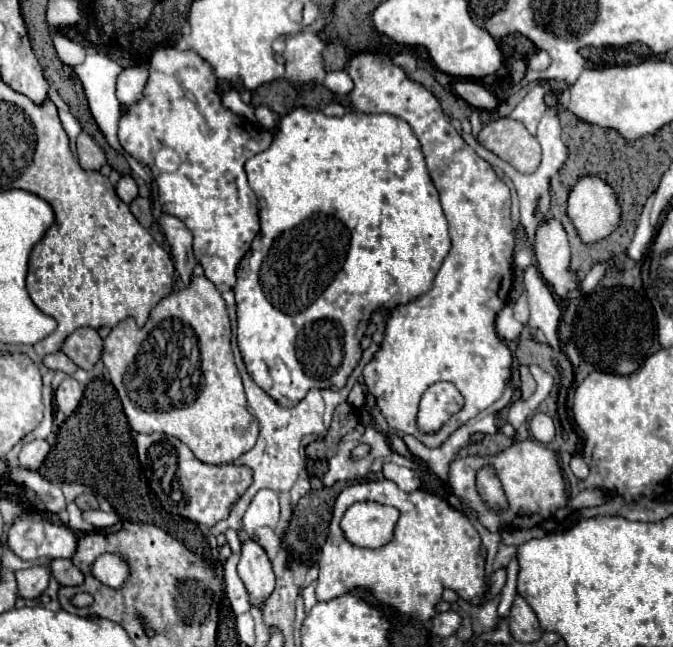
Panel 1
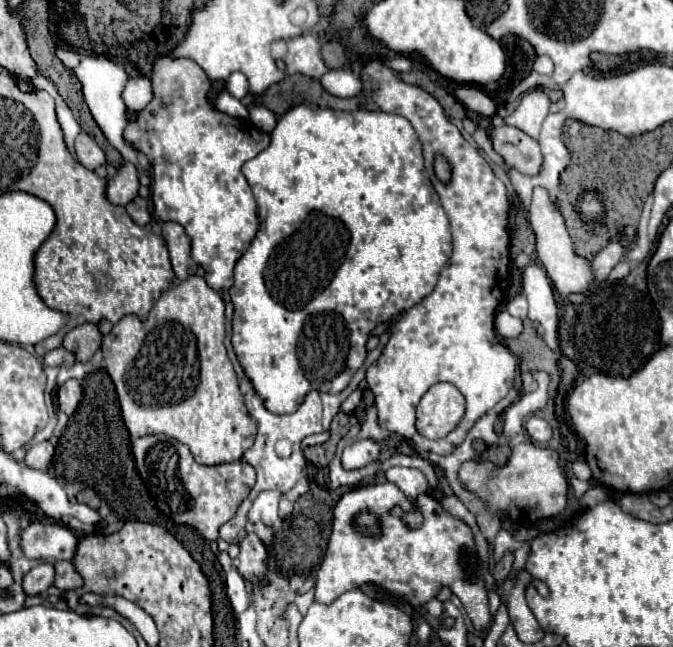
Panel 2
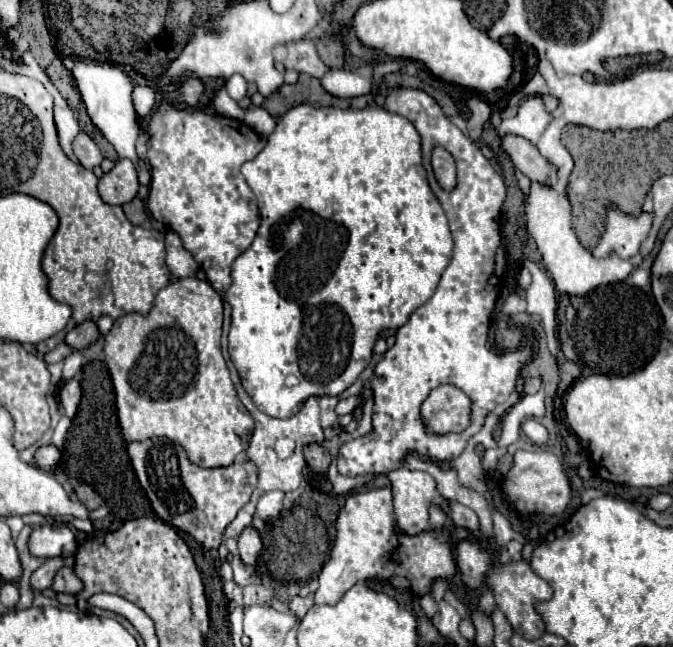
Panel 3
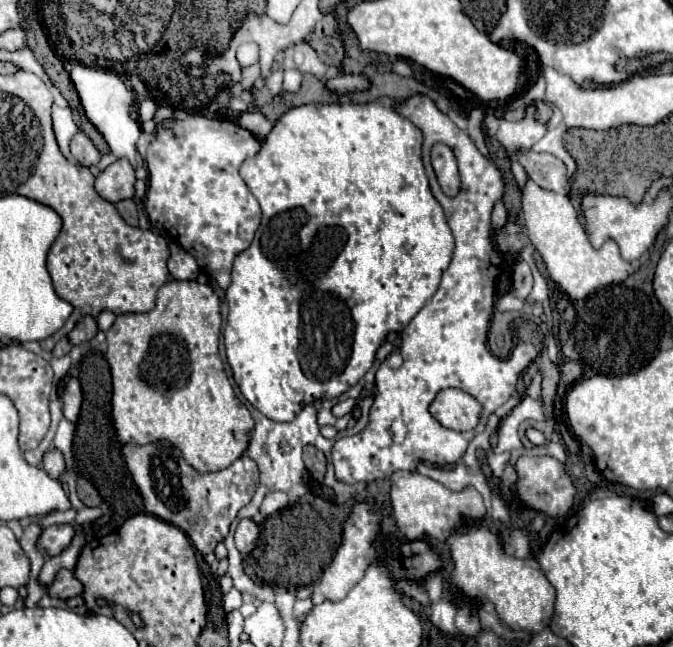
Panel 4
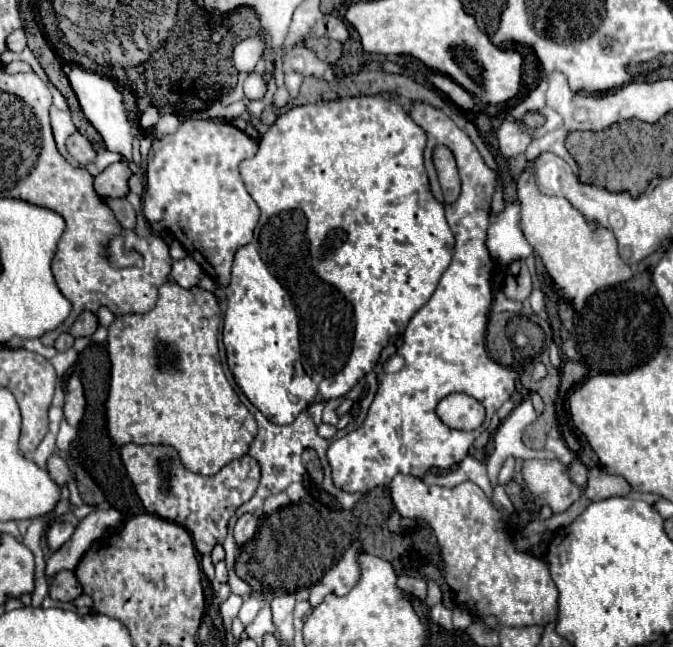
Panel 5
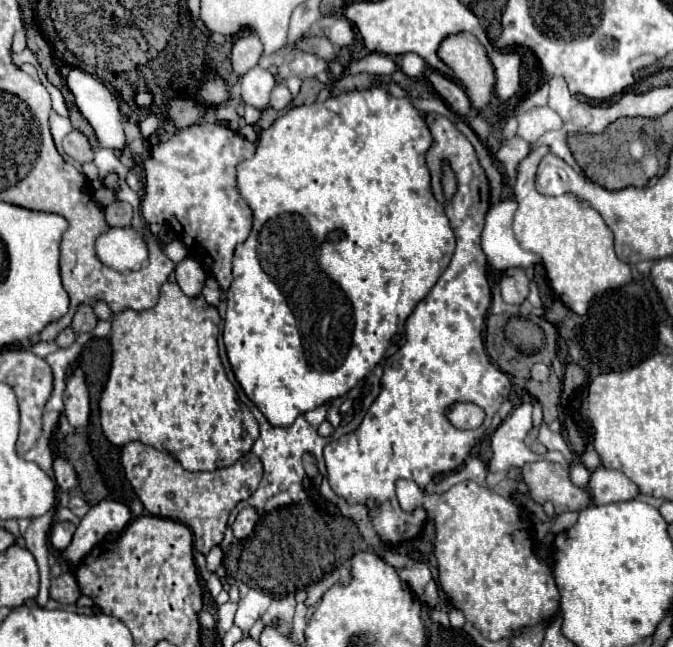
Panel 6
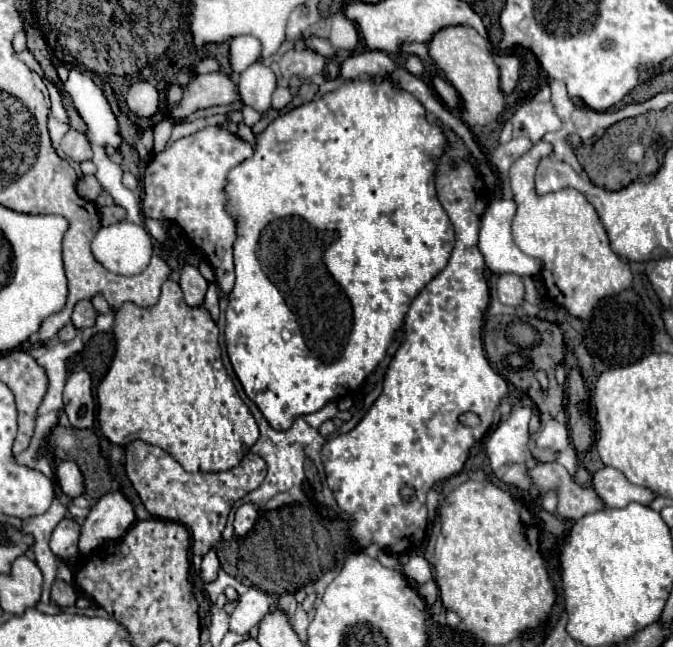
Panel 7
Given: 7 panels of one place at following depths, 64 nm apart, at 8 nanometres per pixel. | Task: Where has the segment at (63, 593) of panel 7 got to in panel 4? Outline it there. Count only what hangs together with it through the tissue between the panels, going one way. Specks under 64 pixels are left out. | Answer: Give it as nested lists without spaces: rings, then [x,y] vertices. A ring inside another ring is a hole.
[[[60,570],[54,582],[48,586],[48,594],[54,598],[72,598],[82,594],[82,584],[74,578],[72,570]]]

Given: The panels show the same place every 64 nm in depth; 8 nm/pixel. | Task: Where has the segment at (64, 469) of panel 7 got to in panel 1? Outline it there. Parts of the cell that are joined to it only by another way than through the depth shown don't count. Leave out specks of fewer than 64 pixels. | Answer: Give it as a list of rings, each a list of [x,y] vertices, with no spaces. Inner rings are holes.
[[[32,440],[32,442],[28,442],[20,450],[20,456],[18,456],[20,466],[30,468],[30,470],[38,470],[42,466],[48,450],[50,450],[50,444],[46,440]]]

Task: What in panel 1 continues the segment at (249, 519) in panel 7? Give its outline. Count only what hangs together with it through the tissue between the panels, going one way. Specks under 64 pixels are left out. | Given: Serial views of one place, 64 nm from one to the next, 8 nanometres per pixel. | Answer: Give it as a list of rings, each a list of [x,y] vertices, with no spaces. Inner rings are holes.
[[[246,540],[242,544],[238,574],[250,594],[250,604],[262,608],[274,590],[274,572],[264,548],[260,548],[254,540]]]

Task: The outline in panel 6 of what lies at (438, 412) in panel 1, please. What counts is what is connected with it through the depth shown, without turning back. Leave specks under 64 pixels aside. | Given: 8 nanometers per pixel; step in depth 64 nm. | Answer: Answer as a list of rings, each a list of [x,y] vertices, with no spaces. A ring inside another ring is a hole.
[[[456,402],[456,404],[452,404],[452,408],[448,408],[448,420],[456,428],[474,430],[484,422],[484,410],[476,404]]]

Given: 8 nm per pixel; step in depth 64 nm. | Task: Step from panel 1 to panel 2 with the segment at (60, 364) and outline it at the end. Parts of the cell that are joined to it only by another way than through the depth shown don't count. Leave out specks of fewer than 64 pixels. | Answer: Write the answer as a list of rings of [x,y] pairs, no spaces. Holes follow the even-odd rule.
[[[60,346],[60,348],[52,350],[52,352],[48,352],[48,354],[42,358],[42,362],[44,362],[44,366],[72,366],[72,364],[76,362],[76,358],[74,358],[68,350],[64,350],[64,348]]]

